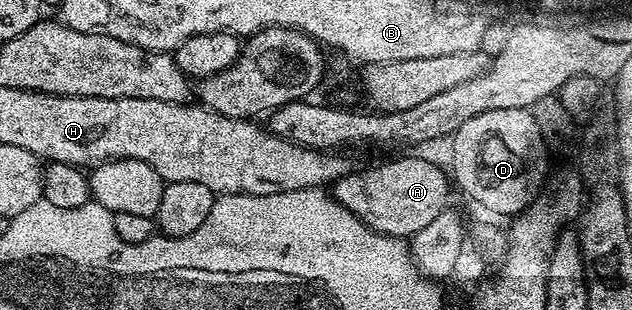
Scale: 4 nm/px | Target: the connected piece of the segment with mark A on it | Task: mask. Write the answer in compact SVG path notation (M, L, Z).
M405 155L402 159L369 167L366 171L350 171L332 184L331 194L339 201L339 205L346 207L373 231L408 240L430 221L435 221L441 211L446 210L448 187L451 185L446 172L444 175L431 160L420 159L417 155Z

